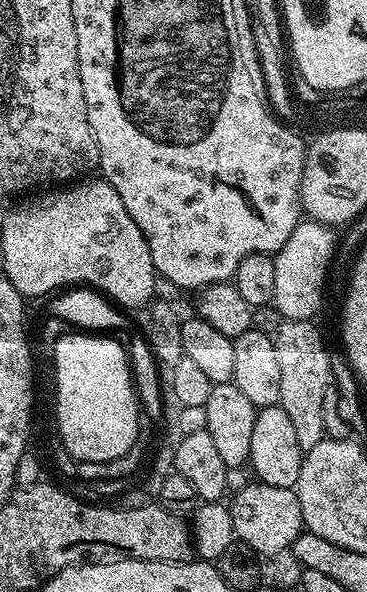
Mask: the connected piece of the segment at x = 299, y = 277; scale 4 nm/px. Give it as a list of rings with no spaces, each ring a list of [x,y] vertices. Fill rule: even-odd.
[[[302,220],[297,223],[297,227],[287,236],[287,244],[277,251],[273,258],[275,264],[275,296],[272,305],[277,306],[283,318],[291,321],[307,321],[316,319],[317,309],[322,309],[322,302],[326,289],[326,283],[329,281],[329,266],[335,253],[334,231],[321,222],[312,220]]]

